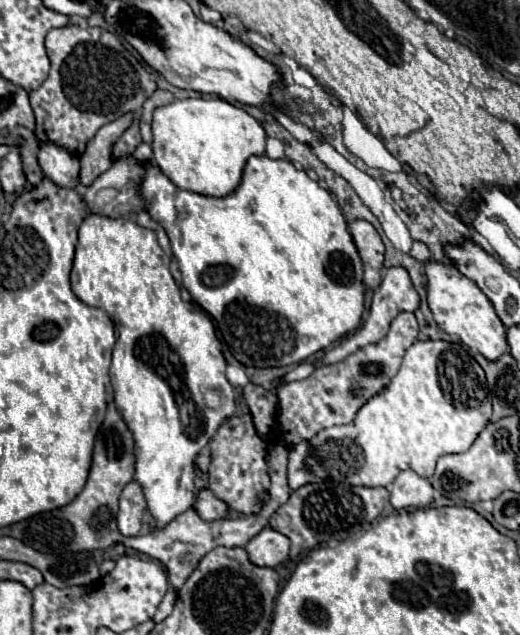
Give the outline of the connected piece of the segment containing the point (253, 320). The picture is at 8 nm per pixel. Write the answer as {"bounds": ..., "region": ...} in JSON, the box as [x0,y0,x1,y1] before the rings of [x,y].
{"bounds":[140,156,366,366],"region":[[[250,156],[240,186],[222,198],[180,190],[158,166],[148,164],[140,198],[150,218],[160,222],[170,238],[184,288],[216,320],[234,358],[244,366],[298,364],[360,326],[366,290],[362,284],[364,272],[352,236],[346,230],[346,220],[330,192],[290,160]]]}

